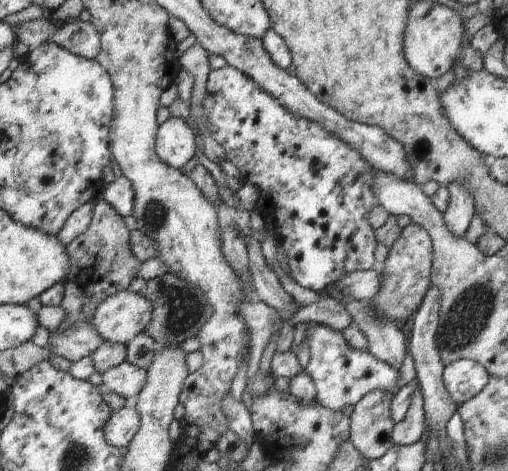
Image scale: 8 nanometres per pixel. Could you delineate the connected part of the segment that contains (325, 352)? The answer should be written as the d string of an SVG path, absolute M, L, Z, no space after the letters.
M307 324L306 337L310 345L310 363L304 372L312 379L316 400L322 407L330 411L342 411L344 407L356 406L364 395L376 389L394 395L402 385L400 371L396 367L377 359L370 351L353 349L340 331L320 324Z

